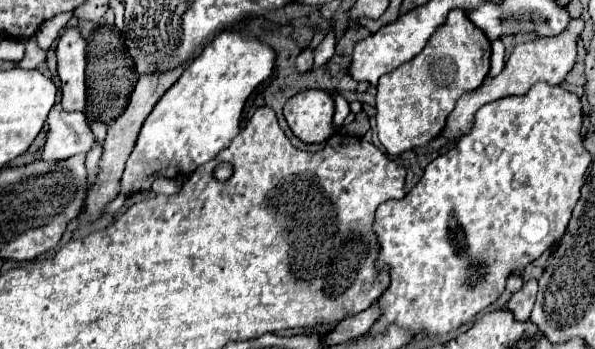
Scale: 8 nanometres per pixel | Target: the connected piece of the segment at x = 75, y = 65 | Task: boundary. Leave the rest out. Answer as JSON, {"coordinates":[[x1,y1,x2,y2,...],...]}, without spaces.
{"coordinates":[[65,29,57,45,57,73,63,81,63,109,85,111,87,89,85,68,87,41,79,29]]}

